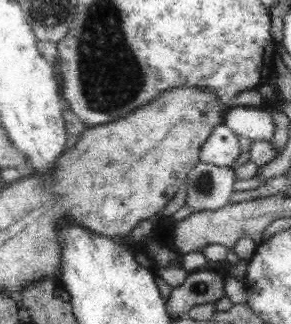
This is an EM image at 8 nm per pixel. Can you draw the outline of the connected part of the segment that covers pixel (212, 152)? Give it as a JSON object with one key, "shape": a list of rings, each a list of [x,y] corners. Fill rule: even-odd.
{"shape":[[[224,124],[217,125],[199,150],[198,162],[229,167],[239,158],[238,136]]]}

